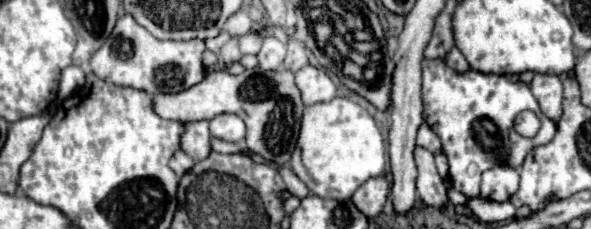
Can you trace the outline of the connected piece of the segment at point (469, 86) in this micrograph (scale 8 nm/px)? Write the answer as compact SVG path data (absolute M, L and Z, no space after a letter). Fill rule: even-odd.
M424 58L422 68L422 102L424 122L442 140L442 152L448 158L450 182L454 190L466 198L476 198L480 192L480 174L496 164L506 164L510 156L510 130L516 114L532 110L542 122L538 136L546 136L546 144L556 132L556 124L540 112L530 86L512 82L508 76L482 74L476 70L456 72L442 60Z

